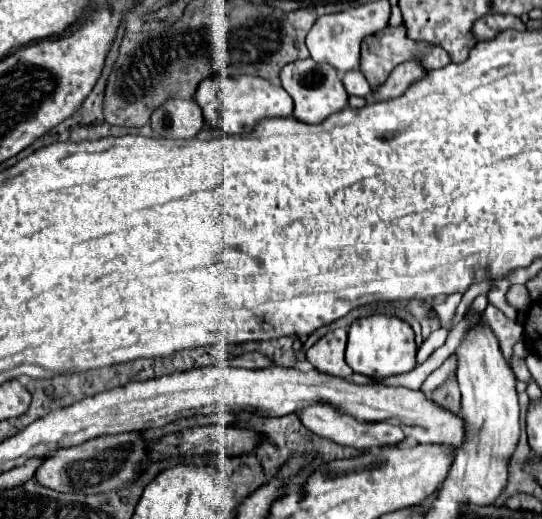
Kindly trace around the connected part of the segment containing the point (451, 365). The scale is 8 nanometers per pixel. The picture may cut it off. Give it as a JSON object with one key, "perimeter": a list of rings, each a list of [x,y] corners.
{"perimeter":[[[452,354],[446,361],[435,371],[432,372],[431,375],[428,376],[426,381],[424,381],[421,390],[425,394],[430,394],[433,390],[435,390],[438,386],[440,386],[447,377],[456,373],[457,370],[457,356],[456,354]]]}

